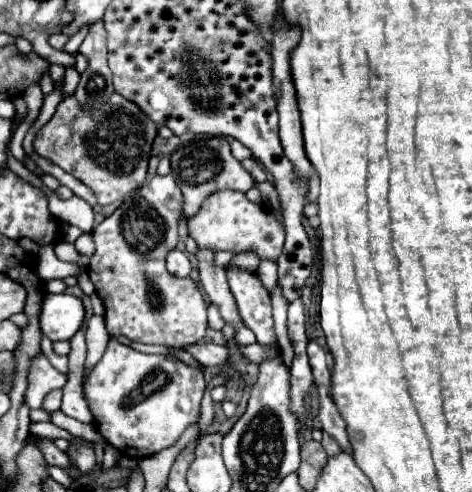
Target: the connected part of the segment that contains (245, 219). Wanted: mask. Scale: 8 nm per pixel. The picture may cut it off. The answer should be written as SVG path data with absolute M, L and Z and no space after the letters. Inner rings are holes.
M221 190L211 194L199 208L199 212L187 218L187 234L197 242L199 248L207 248L213 252L231 252L233 256L241 252L255 252L261 260L277 262L279 252L283 252L285 230L283 224L275 218L275 214L265 204L255 204L247 200L243 192Z

